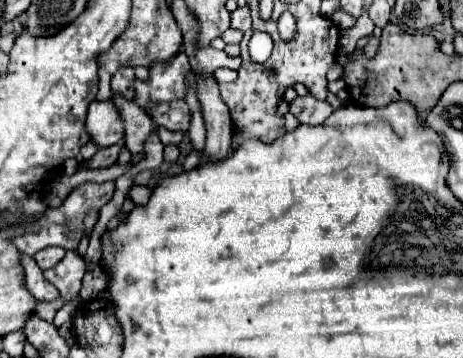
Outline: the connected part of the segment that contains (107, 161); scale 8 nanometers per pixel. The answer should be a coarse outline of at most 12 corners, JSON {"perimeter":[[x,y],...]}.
{"perimeter":[[125,144],[99,150],[85,168],[107,168],[115,164]]}

